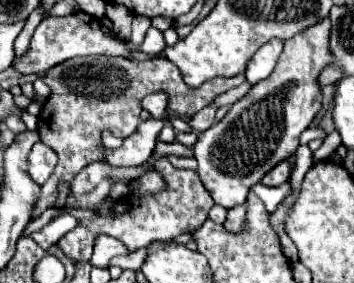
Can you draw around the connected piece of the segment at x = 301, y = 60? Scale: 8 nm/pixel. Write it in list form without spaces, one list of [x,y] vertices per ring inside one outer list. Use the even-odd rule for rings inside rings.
[[[324,17],[320,23],[308,27],[308,31],[300,31],[300,35],[288,39],[272,75],[252,85],[248,95],[236,101],[226,117],[196,141],[194,157],[198,161],[198,175],[218,205],[230,209],[244,203],[248,189],[298,149],[300,133],[322,107],[322,93],[316,79],[332,61],[328,33],[330,19]]]

